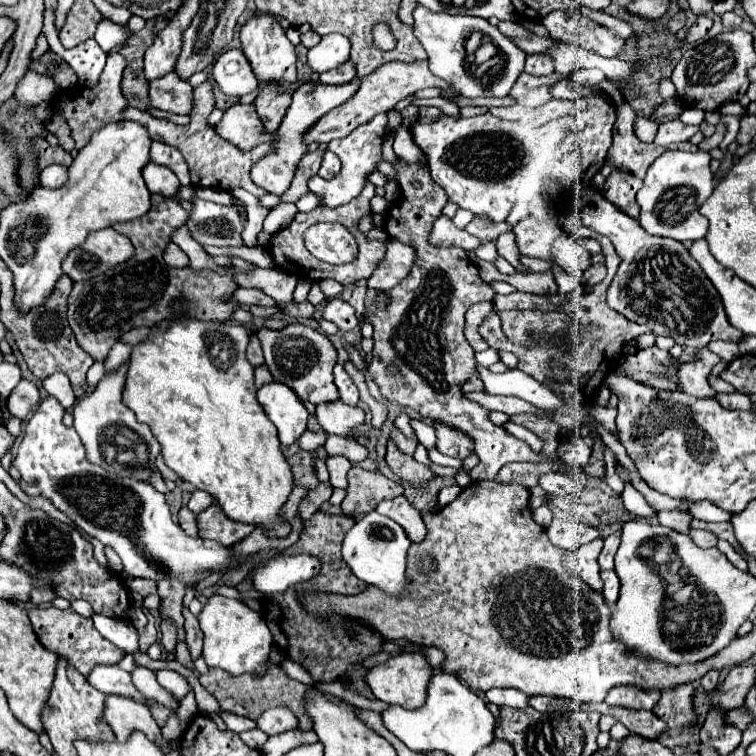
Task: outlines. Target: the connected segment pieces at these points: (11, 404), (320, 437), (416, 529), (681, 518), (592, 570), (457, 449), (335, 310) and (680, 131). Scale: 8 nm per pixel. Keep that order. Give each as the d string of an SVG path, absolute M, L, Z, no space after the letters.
M22 379L18 387L8 397L8 411L20 419L26 419L28 413L40 403L40 391L34 383Z
M304 433L298 441L296 441L296 445L302 449L302 451L314 451L316 447L320 447L320 445L324 445L324 433Z
M398 495L394 499L382 501L376 511L380 515L386 515L390 519L394 519L398 525L402 525L402 529L406 531L410 541L422 541L426 535L426 527L422 523L420 513L408 503L408 499L404 495Z
M674 509L674 511L660 511L658 519L660 519L660 525L670 527L670 529L674 529L678 533L688 533L690 531L688 525L690 525L692 517L682 513L682 511L678 511L678 509Z
M594 539L586 545L582 545L576 551L570 551L564 559L564 565L576 573L584 583L588 583L594 591L602 591L602 579L600 579L600 569L596 563L596 557L602 549L602 539Z
M434 423L434 425L436 425L436 437L438 437L436 447L440 453L458 457L458 459L466 459L474 451L472 441L464 433L458 433L458 431L454 431L446 425L440 425L440 423Z
M328 299L324 305L324 311L322 311L322 317L336 323L340 331L350 331L358 325L354 307L342 299Z
M680 119L664 121L664 123L660 123L660 127L658 127L658 133L656 133L654 143L666 147L666 145L670 145L670 143L688 141L696 131L698 131L696 125L686 125L686 123L682 123Z

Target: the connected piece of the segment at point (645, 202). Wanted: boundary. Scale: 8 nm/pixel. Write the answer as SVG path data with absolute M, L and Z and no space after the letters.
M666 151L648 167L636 201L640 205L638 221L650 235L670 237L684 243L702 239L706 235L708 219L700 215L700 207L714 189L710 161L712 157L708 151Z

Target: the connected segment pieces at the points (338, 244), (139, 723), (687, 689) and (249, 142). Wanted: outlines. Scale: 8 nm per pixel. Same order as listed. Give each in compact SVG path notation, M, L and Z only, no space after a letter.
M316 223L304 233L306 249L326 263L350 263L358 247L352 233L340 223Z
M106 695L104 699L104 721L112 727L118 741L126 741L130 731L142 731L150 741L162 745L168 753L168 741L162 739L160 727L156 725L150 709L140 701L128 701L128 697Z
M680 685L672 691L666 691L660 701L654 705L652 713L668 723L670 729L676 727L692 727L696 725L696 713L694 713L694 687L692 685Z
M232 105L224 111L216 131L226 141L234 143L240 151L250 151L260 143L274 143L274 133L264 133L260 117L256 117L254 105Z

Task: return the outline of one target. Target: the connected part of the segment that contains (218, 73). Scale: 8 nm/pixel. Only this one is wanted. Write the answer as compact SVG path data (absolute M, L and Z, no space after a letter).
M226 49L220 53L212 65L212 79L220 91L230 97L244 97L258 89L256 75L242 49Z

